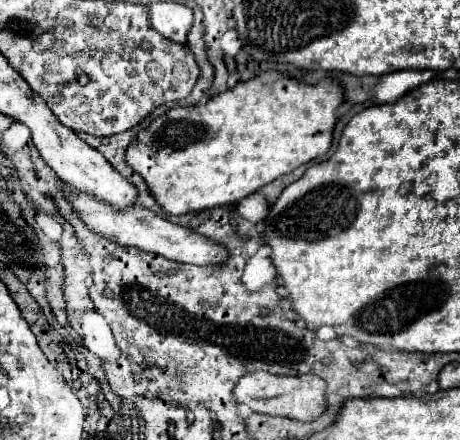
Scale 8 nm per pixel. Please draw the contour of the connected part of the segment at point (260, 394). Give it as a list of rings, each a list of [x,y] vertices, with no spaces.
[[[250,372],[240,378],[232,394],[236,402],[248,404],[254,412],[286,416],[286,418],[296,418],[296,420],[314,420],[326,410],[324,388],[326,388],[326,382],[314,374],[278,376],[272,372]]]

